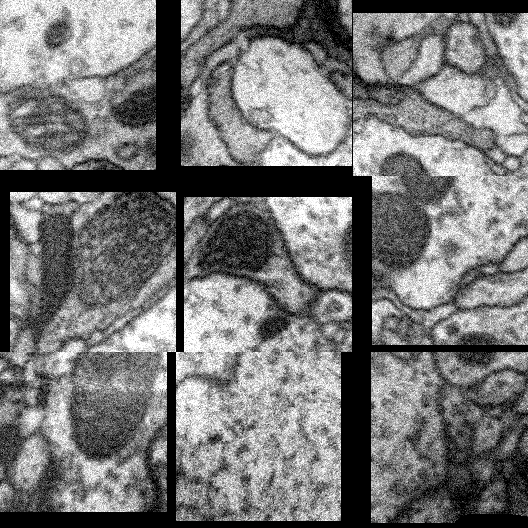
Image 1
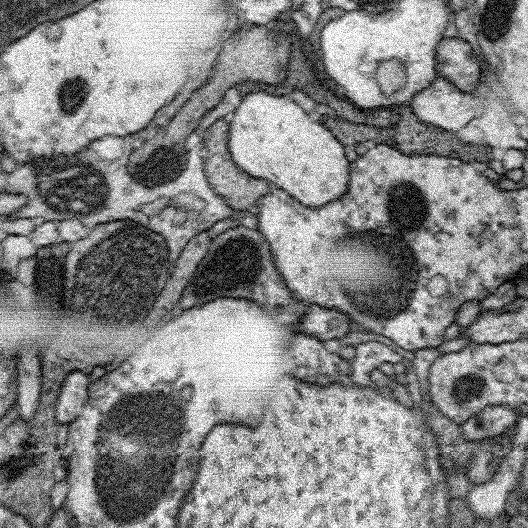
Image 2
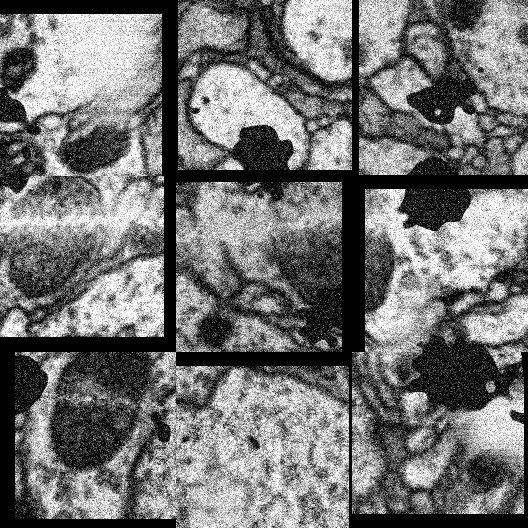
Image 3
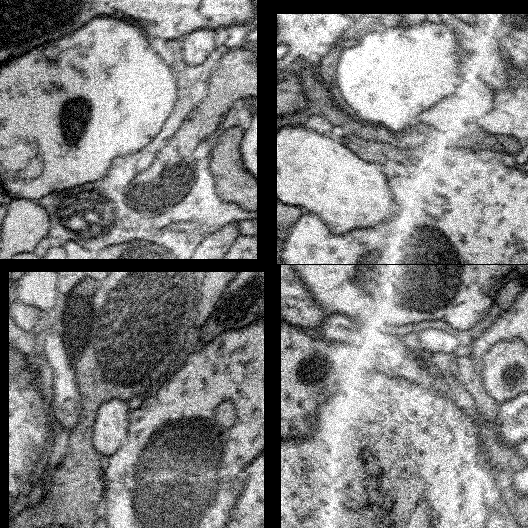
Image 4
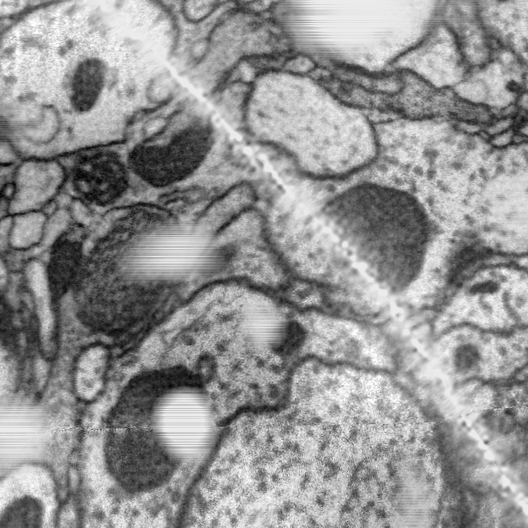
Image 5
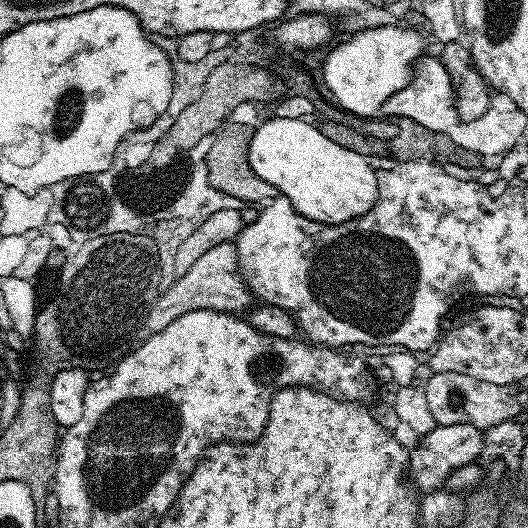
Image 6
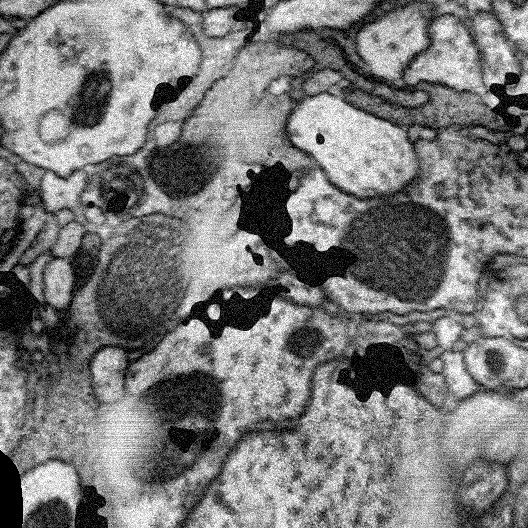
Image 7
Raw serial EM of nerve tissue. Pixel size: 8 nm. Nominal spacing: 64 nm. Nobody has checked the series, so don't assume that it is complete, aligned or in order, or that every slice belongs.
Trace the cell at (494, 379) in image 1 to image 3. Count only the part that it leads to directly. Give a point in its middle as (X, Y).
(420, 400)

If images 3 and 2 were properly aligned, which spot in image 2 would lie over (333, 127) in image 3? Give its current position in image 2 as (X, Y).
(378, 155)

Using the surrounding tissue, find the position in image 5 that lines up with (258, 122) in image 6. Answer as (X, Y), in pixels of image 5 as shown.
(262, 81)

